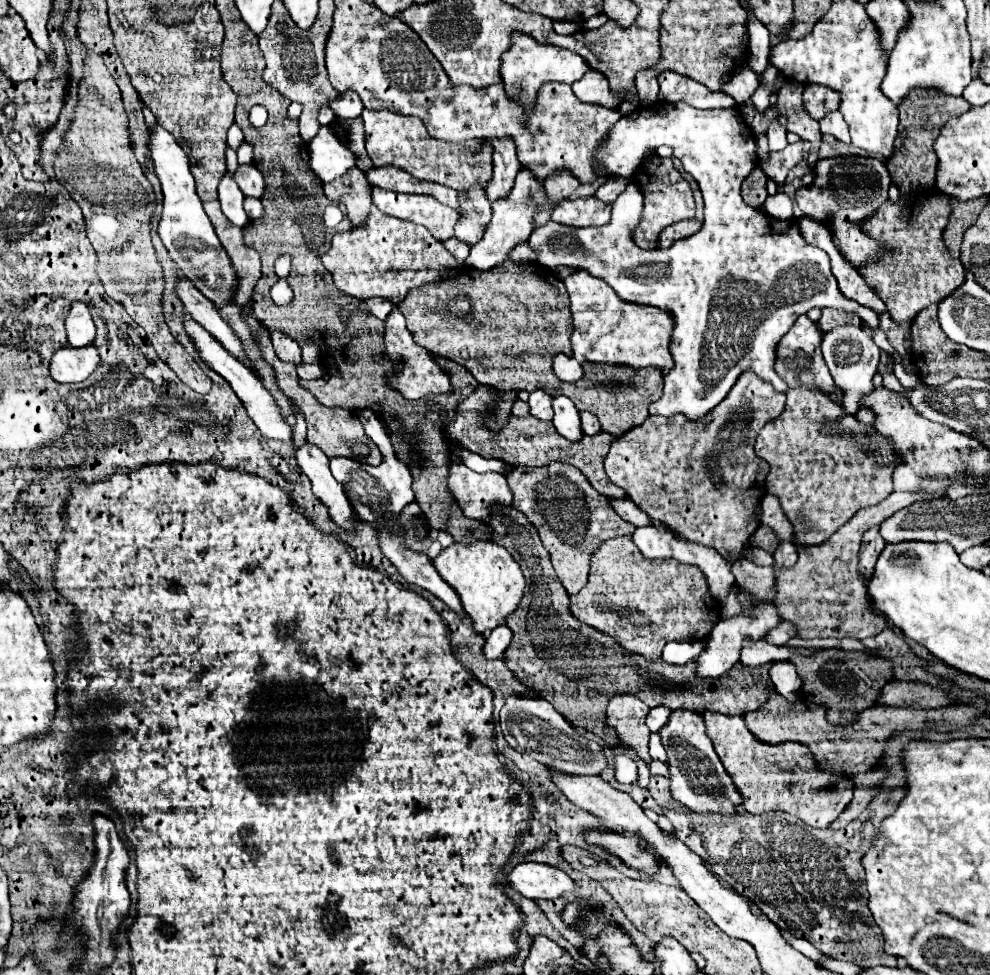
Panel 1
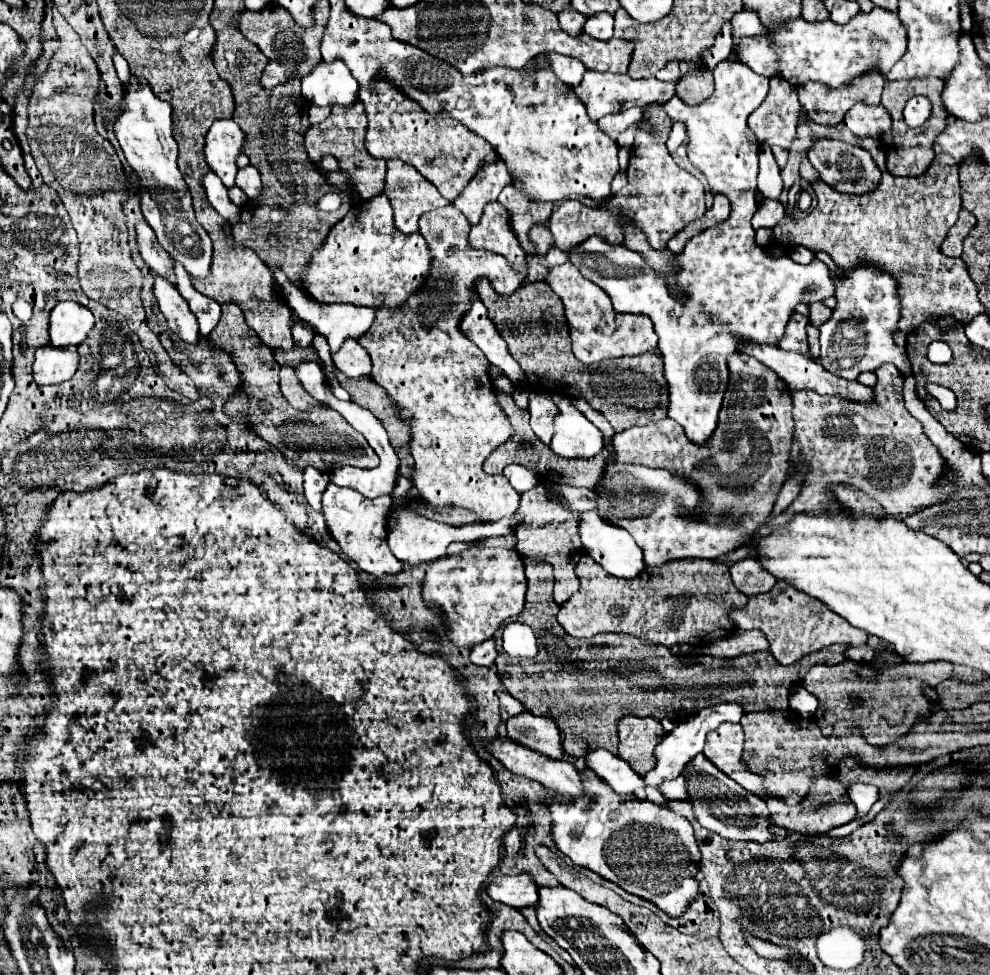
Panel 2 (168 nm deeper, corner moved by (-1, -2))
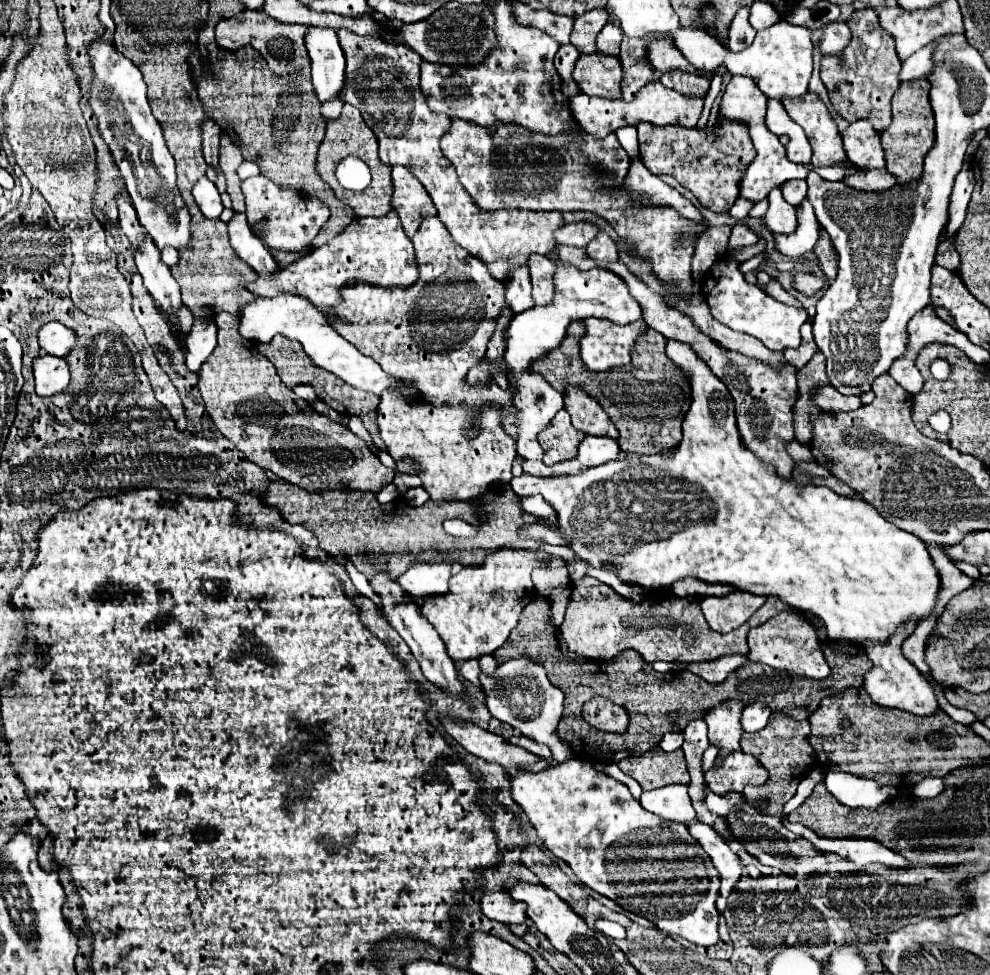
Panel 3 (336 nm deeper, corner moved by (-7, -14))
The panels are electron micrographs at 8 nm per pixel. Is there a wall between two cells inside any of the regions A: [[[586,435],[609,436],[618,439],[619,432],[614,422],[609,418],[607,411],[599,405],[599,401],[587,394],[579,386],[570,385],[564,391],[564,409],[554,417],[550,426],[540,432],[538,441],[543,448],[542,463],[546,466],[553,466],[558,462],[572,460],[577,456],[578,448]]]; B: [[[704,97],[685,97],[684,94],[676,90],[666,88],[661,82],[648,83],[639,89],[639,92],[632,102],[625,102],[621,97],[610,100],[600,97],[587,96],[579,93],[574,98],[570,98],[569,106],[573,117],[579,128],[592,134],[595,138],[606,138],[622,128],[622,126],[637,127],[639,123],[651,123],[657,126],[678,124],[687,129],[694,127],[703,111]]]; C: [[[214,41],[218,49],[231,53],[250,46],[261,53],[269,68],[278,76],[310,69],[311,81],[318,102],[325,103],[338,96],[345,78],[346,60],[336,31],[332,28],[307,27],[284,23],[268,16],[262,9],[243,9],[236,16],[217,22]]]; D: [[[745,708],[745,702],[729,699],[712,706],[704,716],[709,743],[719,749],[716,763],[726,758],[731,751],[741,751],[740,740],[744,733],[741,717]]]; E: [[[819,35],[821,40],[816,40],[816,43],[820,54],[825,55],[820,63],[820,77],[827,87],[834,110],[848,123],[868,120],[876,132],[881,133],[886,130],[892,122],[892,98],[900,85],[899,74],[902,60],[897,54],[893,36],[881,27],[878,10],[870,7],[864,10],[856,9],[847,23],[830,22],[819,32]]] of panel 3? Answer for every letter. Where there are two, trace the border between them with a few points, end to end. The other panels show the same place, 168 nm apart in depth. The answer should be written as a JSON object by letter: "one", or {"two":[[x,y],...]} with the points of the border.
{"A":{"two":[[564,408],[571,424],[583,430],[586,434]]},"B":"one","C":{"two":[[308,27],[303,35],[303,41],[310,60],[310,68]]},"D":"one","E":{"two":[[847,23],[849,38],[846,44],[838,53],[825,55]]}}

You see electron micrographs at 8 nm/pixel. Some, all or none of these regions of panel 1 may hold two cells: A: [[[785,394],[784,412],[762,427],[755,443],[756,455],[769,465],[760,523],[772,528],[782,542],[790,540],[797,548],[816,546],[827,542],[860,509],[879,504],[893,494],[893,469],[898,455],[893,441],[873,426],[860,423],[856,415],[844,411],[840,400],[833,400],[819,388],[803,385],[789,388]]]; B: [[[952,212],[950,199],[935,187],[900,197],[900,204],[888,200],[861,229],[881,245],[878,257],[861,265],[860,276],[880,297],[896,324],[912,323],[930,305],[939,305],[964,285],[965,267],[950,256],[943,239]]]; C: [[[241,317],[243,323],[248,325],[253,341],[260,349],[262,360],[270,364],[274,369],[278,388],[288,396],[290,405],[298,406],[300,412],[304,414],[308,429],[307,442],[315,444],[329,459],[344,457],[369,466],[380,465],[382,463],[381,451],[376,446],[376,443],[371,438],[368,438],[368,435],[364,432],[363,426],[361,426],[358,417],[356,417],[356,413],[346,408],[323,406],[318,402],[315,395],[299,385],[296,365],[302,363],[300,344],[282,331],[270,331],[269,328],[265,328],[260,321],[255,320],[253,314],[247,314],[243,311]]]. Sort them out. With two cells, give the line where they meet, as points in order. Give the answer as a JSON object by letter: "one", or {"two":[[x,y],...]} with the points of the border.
{"A":{"two":[[767,493],[772,493],[779,500],[782,513],[791,524],[792,533],[790,539]]},"B":"one","C":{"two":[[269,330],[268,334],[275,353],[283,361],[288,361],[295,365]]}}

